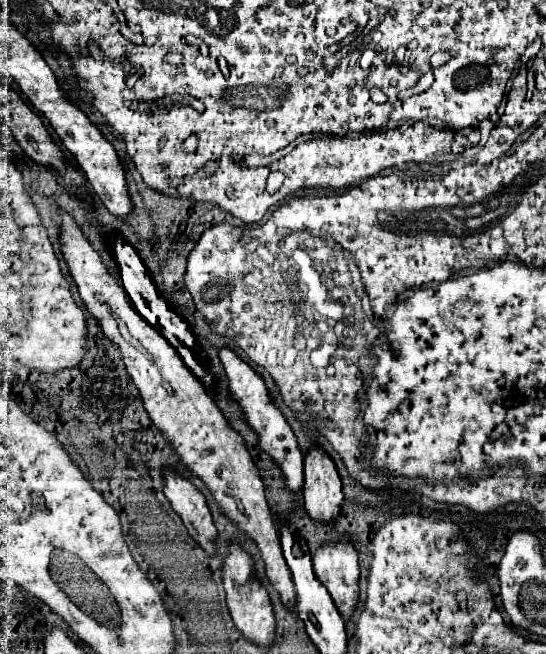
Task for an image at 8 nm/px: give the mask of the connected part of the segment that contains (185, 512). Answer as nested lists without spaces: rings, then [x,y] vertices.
[[[166,472],[164,494],[170,500],[176,514],[182,518],[190,536],[206,550],[208,556],[216,556],[216,538],[218,530],[212,522],[212,514],[208,510],[206,498],[200,490],[196,490],[186,478]]]

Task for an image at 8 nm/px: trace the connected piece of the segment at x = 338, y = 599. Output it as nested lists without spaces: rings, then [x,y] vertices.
[[[344,540],[342,544],[328,544],[320,548],[314,558],[314,572],[318,580],[330,590],[330,596],[348,624],[360,594],[360,568],[356,550]]]

